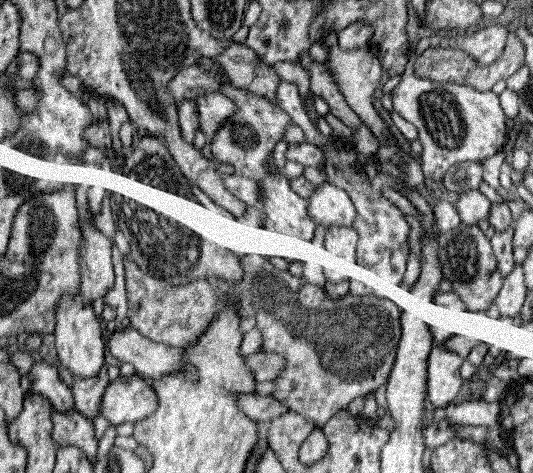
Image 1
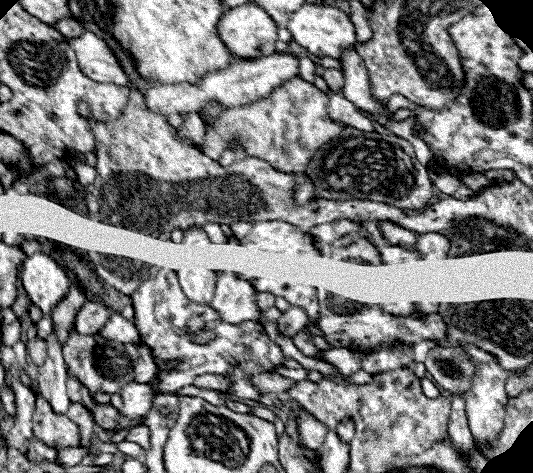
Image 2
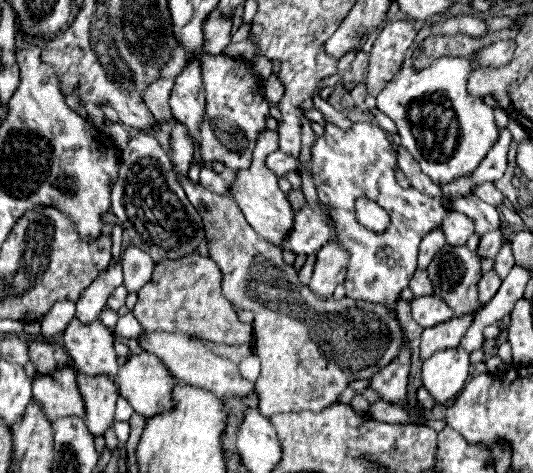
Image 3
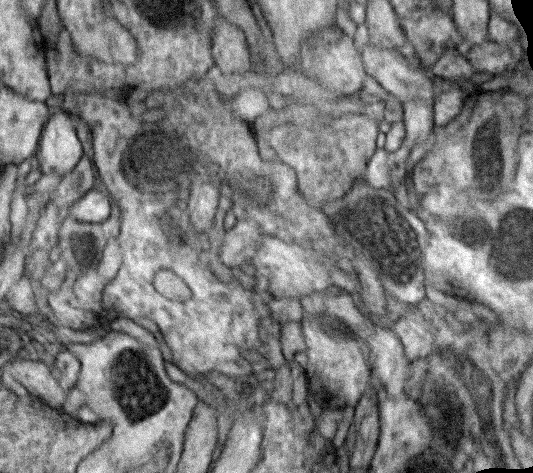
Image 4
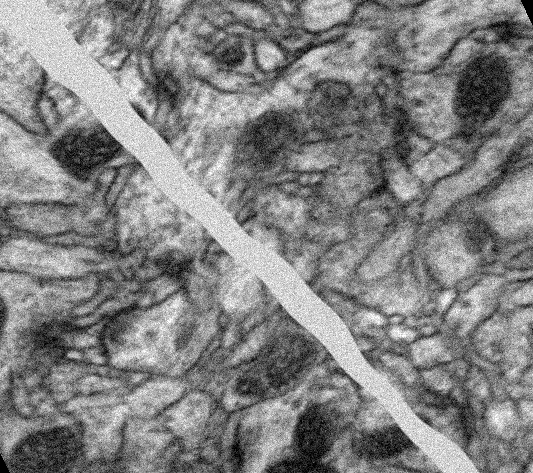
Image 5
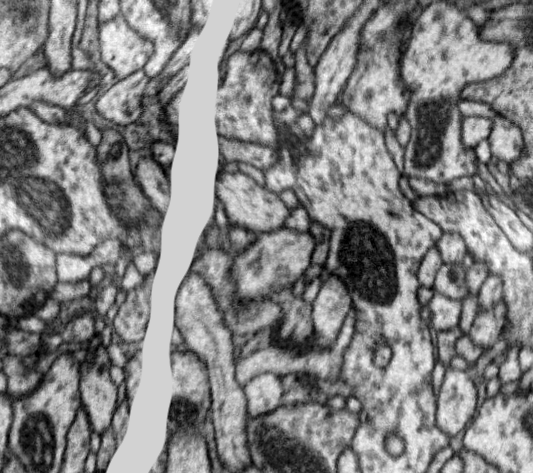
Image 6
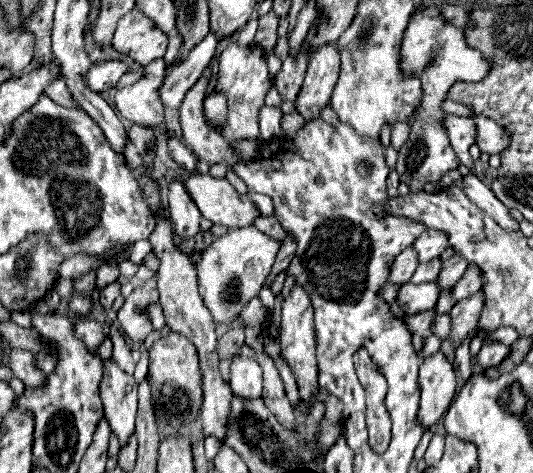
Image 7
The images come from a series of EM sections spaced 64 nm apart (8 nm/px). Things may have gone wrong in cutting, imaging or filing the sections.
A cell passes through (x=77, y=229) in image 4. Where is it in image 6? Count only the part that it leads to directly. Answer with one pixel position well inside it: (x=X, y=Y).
(x=453, y=281)

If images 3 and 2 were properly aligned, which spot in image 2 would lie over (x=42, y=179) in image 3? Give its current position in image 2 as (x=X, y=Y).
(x=471, y=104)

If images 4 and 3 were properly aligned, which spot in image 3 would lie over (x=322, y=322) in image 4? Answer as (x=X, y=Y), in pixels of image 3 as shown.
(x=235, y=140)

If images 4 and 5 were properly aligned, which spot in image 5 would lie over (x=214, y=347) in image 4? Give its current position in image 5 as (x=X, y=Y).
(x=141, y=213)

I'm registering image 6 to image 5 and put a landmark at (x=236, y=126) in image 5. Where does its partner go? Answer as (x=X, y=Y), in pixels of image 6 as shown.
(x=393, y=243)

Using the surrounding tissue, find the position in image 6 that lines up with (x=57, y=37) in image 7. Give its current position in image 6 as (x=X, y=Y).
(x=47, y=51)

